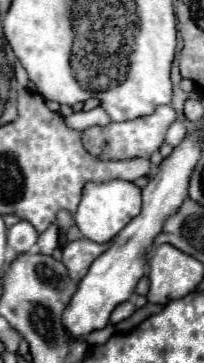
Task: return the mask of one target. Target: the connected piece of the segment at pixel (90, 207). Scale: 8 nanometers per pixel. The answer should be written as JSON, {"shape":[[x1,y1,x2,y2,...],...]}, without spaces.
{"shape":[[108,180,108,182,86,182,82,190,82,200,74,214,76,226,80,228,82,236,92,242,108,242,112,240,134,216,142,210,140,188,128,180]]}

